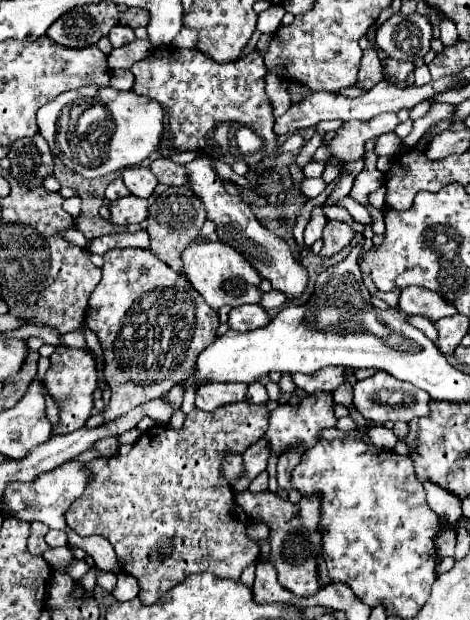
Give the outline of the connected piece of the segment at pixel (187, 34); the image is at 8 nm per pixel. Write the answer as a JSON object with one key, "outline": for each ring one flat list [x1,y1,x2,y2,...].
{"outline":[[183,27,183,31,177,35,177,39,173,39,171,45,177,47,177,49,195,49,195,45,197,45,197,33,193,29]]}

